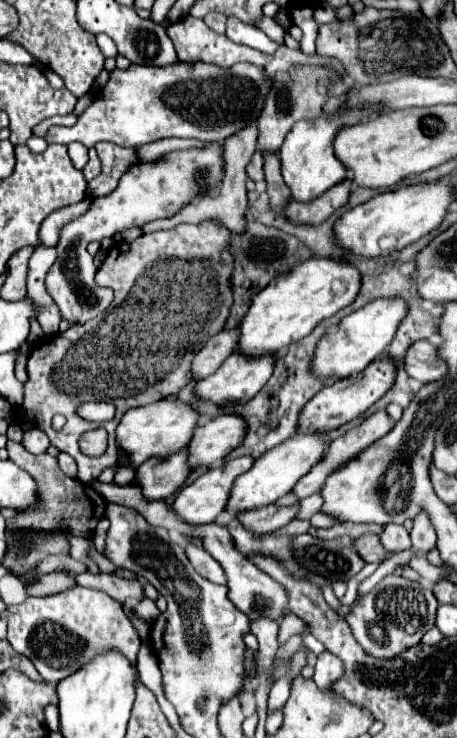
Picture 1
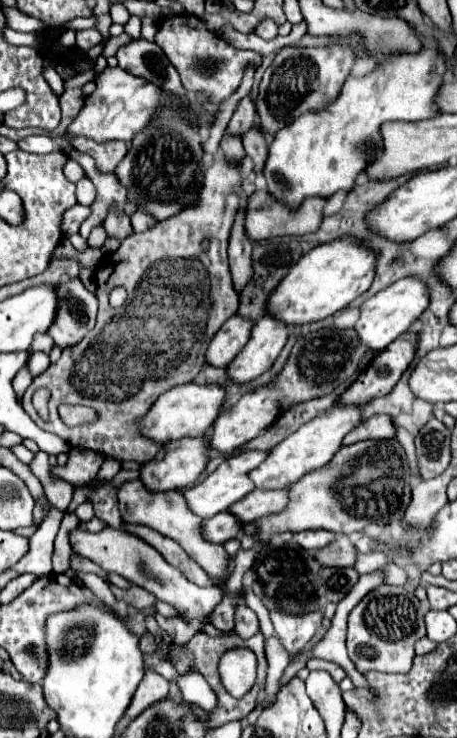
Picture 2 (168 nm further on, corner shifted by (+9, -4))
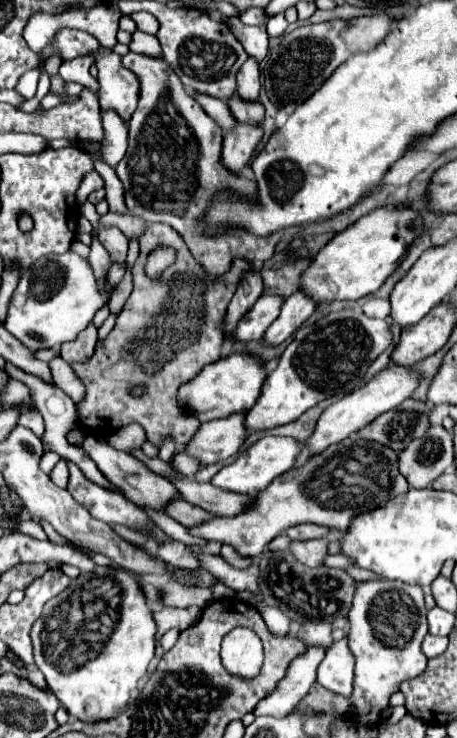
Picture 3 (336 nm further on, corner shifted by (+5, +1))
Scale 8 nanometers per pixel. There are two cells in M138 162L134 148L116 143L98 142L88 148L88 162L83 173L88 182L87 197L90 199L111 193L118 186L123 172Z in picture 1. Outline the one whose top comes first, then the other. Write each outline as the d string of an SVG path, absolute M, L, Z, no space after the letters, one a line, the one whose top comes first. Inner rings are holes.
M98 142L94 149L101 160L102 170L99 177L88 182L87 197L90 199L111 193L118 186L123 172L138 162L134 148L122 147L116 143Z
M94 147L88 148L88 162L83 168L84 177L87 182L91 182L95 177L101 175L102 164L99 156L97 155L97 150Z

